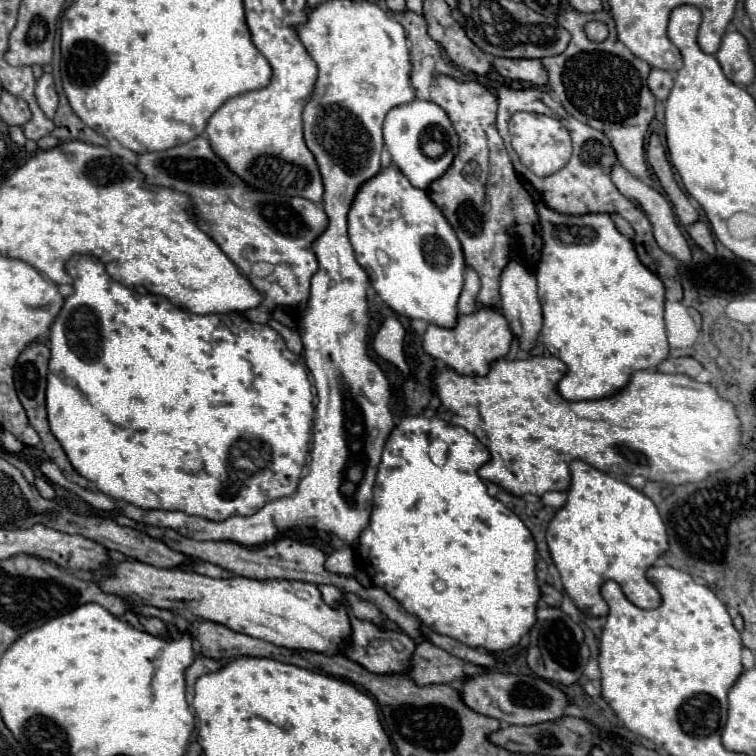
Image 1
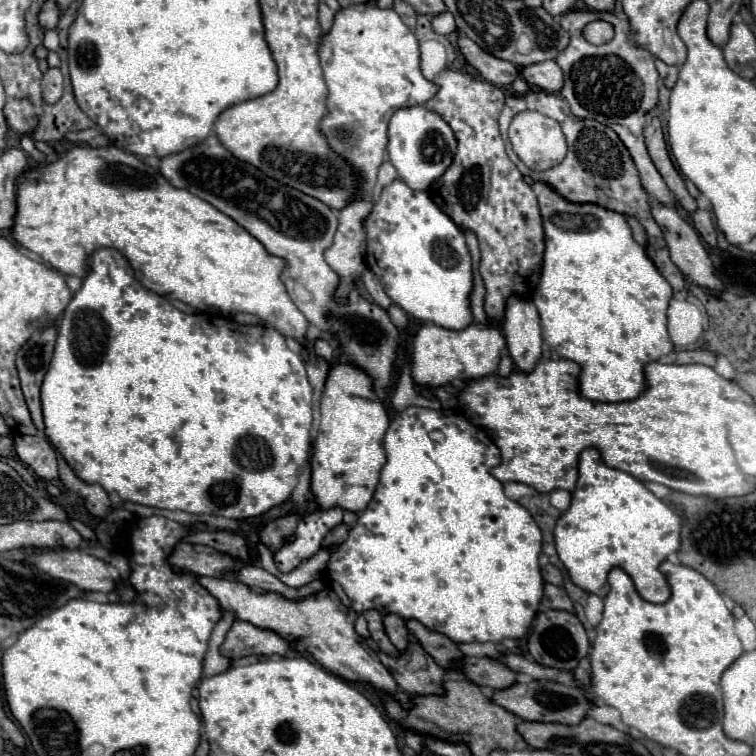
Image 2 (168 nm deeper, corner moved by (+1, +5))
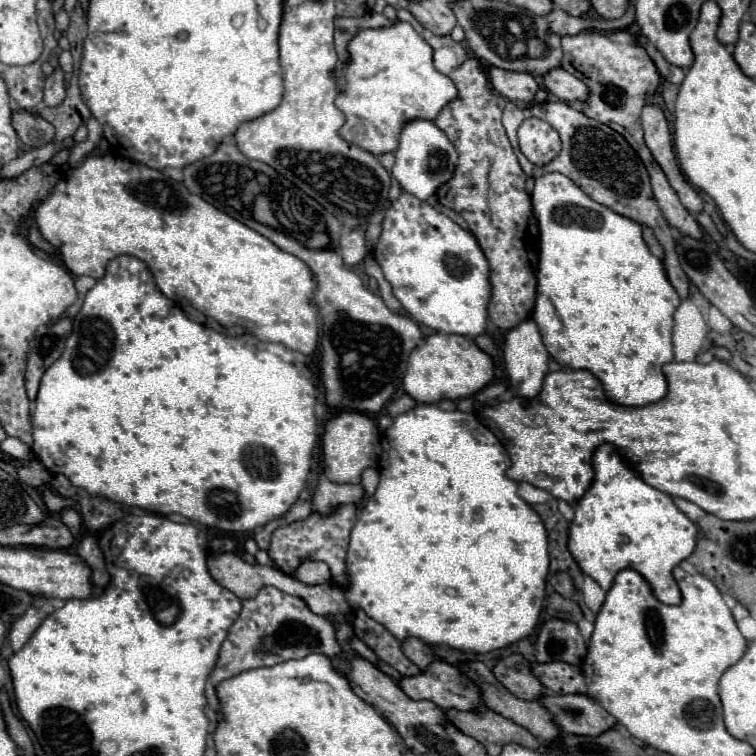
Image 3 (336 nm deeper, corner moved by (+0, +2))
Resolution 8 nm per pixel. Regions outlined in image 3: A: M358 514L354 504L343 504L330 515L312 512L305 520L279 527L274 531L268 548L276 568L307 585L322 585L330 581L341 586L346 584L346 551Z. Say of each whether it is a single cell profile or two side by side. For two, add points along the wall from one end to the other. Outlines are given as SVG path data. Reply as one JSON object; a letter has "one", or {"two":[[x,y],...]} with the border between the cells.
{"A":{"two":[[291,574],[305,558],[313,558],[322,560],[325,563],[330,570],[332,580]]}}

